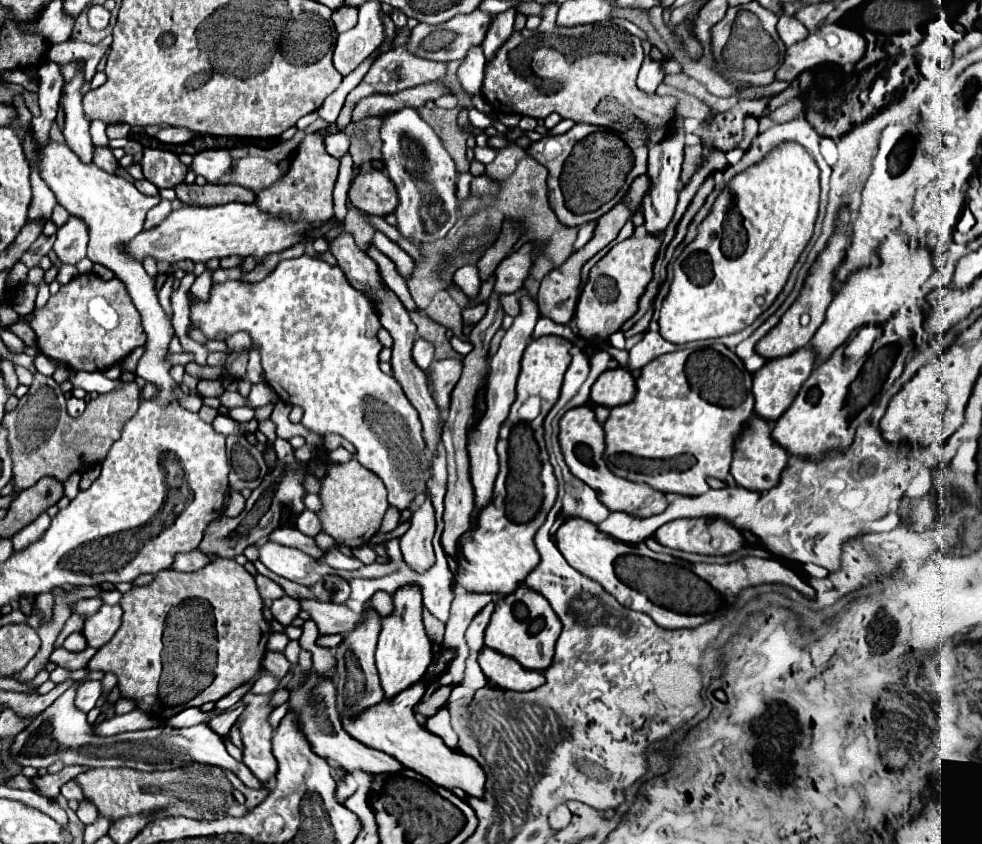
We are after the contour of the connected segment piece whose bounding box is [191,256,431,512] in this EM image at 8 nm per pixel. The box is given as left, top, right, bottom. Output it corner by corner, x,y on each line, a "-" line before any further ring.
299,256
279,262
277,268
259,284
243,284
237,280
215,284
211,288
209,302
199,302
195,298
191,304
191,320
199,322
201,332
209,340
221,332
231,336
239,330
247,330
251,340
261,344
265,384
283,402
305,410
301,420
303,426
321,436
335,432
349,440
355,446
357,462
383,480
389,492
389,506
399,512
411,508
417,488
423,488
429,478
431,462
425,452
419,414
405,398
397,380
381,372
379,352
383,346
377,340
381,324
377,322
377,314
373,314
373,306
369,306
369,298
365,298
365,294
357,294
357,290
349,286
339,266
331,266
315,256

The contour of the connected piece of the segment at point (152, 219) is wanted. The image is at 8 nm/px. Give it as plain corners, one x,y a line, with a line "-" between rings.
163,200
163,202
157,204
153,210
149,210
149,212
147,212
147,220
145,220
145,230
151,230
151,228
159,226
159,224
167,218
169,212
171,212
171,202
169,202
169,200

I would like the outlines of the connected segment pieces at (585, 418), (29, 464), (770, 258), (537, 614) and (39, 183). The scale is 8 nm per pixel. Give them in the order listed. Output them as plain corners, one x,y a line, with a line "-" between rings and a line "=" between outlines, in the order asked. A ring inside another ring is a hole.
581,406
581,408
573,408
573,410
565,412
565,416
561,420
559,440
561,440
561,450
563,450
565,464
569,466
569,470
579,480
583,480
587,486
591,486
599,494
597,496
599,502
605,504
611,512
625,512
625,514
631,514
635,518
649,518
649,516
661,514
667,508
667,498
663,492
653,490
647,484
619,478
609,470
609,466
603,458
603,454
605,454
605,430
597,422
591,406
=
35,374
33,386
19,400
17,412
5,414
3,422
9,430
9,454
13,460
13,492
37,484
43,476
65,482
71,474
87,470
91,464
103,462
109,448
121,436
123,424
139,408
139,388
135,382
123,382
117,394
103,394
87,402
87,414
71,418
65,410
65,398
53,378
=
795,142
781,144
763,162
735,176
735,182
725,190
725,194
719,194
711,214
699,226
697,238
683,250
683,254
673,264
675,278
671,282
669,296
665,298
659,316
661,336
673,344
687,344
695,340
735,334
753,324
781,294
793,266
797,264
801,252
813,236
817,212
819,166
807,154
807,150
-
731,208
737,208
737,212
741,214
741,226
745,228
745,234
741,234
739,238
737,234
731,236
727,232
729,226
725,226
=
519,586
513,594
505,596
495,606
491,622
485,630
485,646
517,660
521,666
525,666
525,670
543,672
553,662
553,650
559,634
561,634
561,622
553,614
551,606
545,604
541,594
525,586
=
31,160
31,188
33,188
33,200
29,206
29,214
27,214
27,222
33,220
51,220
51,212
57,206
57,198
55,194
49,190
47,182
41,178
37,162

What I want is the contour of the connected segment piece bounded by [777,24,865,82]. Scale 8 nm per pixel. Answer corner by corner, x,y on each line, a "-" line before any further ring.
825,24
825,26
819,26
815,32
811,32
805,40
787,48
785,62
783,62
781,70
777,72
777,80
789,80
791,82
801,72
815,68
819,64
839,64
839,66
855,64
863,58
863,54
865,54
865,38
857,30
843,28
839,24

